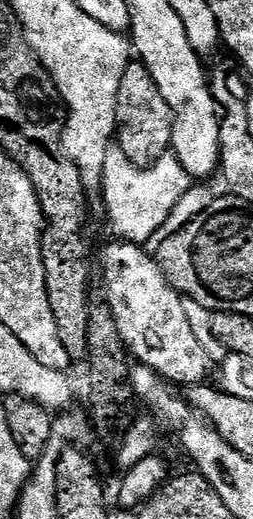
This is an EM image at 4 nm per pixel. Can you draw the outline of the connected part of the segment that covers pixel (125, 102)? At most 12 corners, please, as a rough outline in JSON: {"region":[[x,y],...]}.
{"region":[[129,62],[115,143],[139,168],[172,146],[172,111],[150,70]]}

